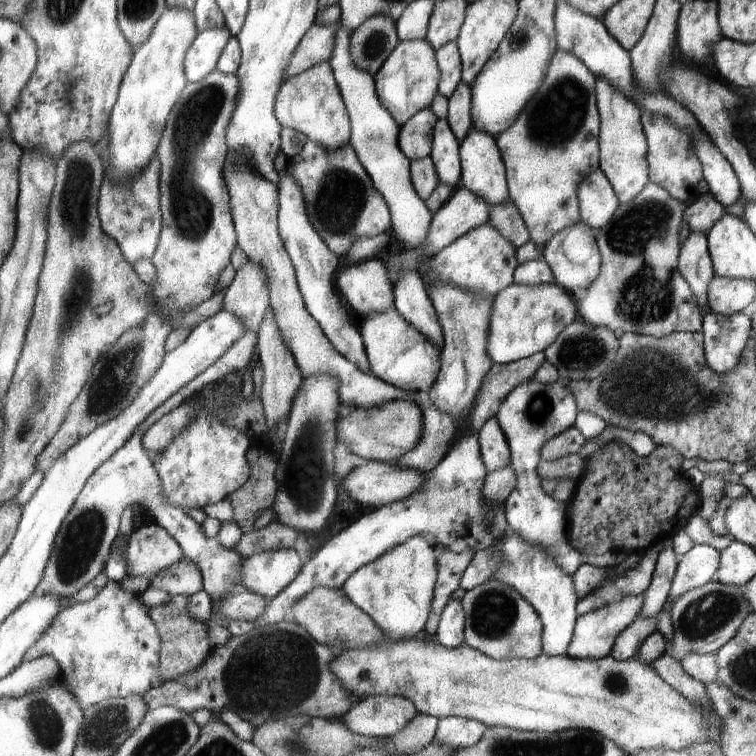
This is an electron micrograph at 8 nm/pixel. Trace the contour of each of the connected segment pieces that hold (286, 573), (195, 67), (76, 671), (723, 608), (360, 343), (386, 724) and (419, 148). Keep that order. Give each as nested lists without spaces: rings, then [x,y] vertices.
[[[293,548],[258,553],[243,558],[243,586],[271,600],[290,586],[302,570],[304,565]]]
[[[228,25],[201,32],[186,61],[190,84],[203,81],[218,69],[220,59],[234,37]]]
[[[110,581],[90,602],[64,609],[41,639],[26,653],[23,664],[42,655],[56,657],[60,662],[60,668],[68,675],[71,690],[86,711],[90,707],[100,705],[102,701],[134,695],[144,696],[153,688],[165,685],[168,680],[161,667],[161,631],[150,616],[150,608],[143,602],[137,602],[132,596],[134,593],[126,592],[119,581]]]
[[[712,580],[686,593],[670,612],[672,624],[675,626],[676,645],[668,646],[668,651],[680,660],[688,653],[716,653],[736,634],[742,621],[752,613],[743,592],[744,587],[725,585]]]
[[[288,165],[278,177],[278,194],[281,194],[280,213],[277,214],[278,230],[281,241],[285,243],[286,252],[293,259],[294,270],[297,270],[298,288],[301,290],[302,298],[305,298],[306,310],[317,319],[324,334],[337,347],[338,353],[356,364],[364,374],[372,374],[360,327],[348,318],[346,308],[342,306],[338,291],[334,287],[334,278],[340,269],[341,258],[326,246],[321,235],[311,225],[303,188],[298,181],[295,181],[295,176],[288,170]]]
[[[370,695],[356,703],[344,716],[335,722],[344,723],[351,731],[365,737],[385,739],[401,732],[418,714],[416,704],[403,696]]]
[[[432,109],[421,110],[400,126],[401,149],[409,160],[426,158],[432,152],[437,117]]]

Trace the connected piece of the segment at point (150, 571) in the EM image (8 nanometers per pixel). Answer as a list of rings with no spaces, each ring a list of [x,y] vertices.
[[[149,524],[134,532],[129,539],[127,550],[129,559],[129,577],[152,580],[161,570],[176,564],[178,560],[186,560],[182,545],[162,525]]]

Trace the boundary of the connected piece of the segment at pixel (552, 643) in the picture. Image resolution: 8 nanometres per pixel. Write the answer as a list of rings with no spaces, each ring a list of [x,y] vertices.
[[[507,529],[505,537],[501,538],[497,548],[501,553],[501,563],[497,566],[497,571],[491,574],[491,579],[500,581],[502,584],[515,588],[529,603],[537,610],[543,622],[543,653],[546,655],[564,656],[568,654],[568,648],[576,632],[577,605],[580,604],[573,575],[566,574],[557,560],[544,548],[537,544],[532,544],[523,539],[515,530]]]

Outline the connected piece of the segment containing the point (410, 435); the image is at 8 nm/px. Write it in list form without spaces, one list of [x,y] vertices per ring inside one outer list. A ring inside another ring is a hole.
[[[395,400],[388,401],[380,406],[365,409],[358,407],[346,417],[339,414],[341,439],[350,442],[350,450],[373,461],[396,464],[417,448],[423,438],[423,412],[418,403],[414,401]]]

